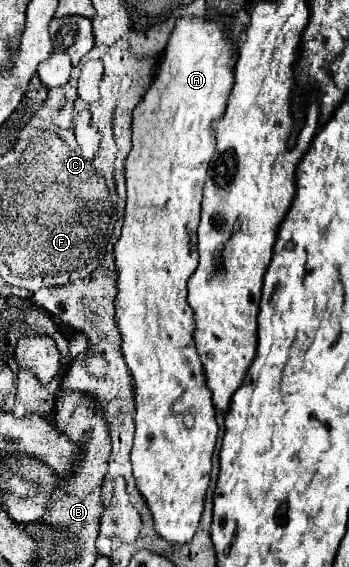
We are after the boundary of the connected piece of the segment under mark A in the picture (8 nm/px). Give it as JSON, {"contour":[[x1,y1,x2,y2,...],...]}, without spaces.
{"contour":[[177,19,177,25,171,33,171,39,165,47,163,53,163,61,159,65,159,73,151,85,151,89,143,95,143,101,135,107,133,111,133,149,129,151,127,159,125,159,125,183,127,183,127,207,125,207,125,221,123,221,123,231,121,237,115,245,115,267,117,267,117,299,115,299,115,307,117,307,117,327,121,333,121,351,125,357,125,363,133,375,133,383,135,383,135,441,133,441,133,449,131,449,131,463,133,463,133,475,135,475,135,485,137,491,143,495,151,515,153,515,153,523,155,523,155,531,159,537,163,537,165,541,169,541,171,545,185,545,193,539,195,529,199,525,201,519,201,511,203,511,203,501,205,501,205,491,209,485,209,473,211,473,211,457,215,451,215,441,217,441,217,421,215,421,215,407,211,403,211,391,205,385,205,373,201,367,201,359,197,355,195,349,195,341,193,341,193,333,195,333,195,313,187,303,187,281,191,279,191,275,197,269,197,227,199,227,199,215,201,215,201,199,203,199,203,185,207,179,207,169,209,163,215,155,215,131,213,123,217,119,223,117,225,107,227,107,227,99,233,87,233,69,231,69,231,39,227,37,227,31,223,29,221,23,215,21,199,21,199,19]]}

